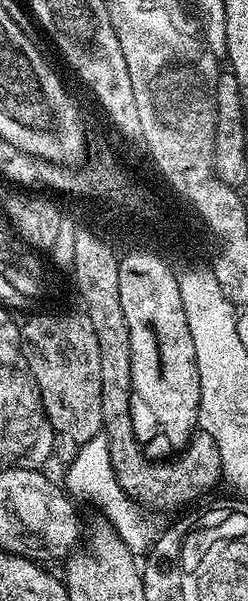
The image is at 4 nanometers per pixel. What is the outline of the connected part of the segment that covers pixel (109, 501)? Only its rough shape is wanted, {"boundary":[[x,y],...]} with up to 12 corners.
{"boundary":[[104,435],[79,445],[67,491],[89,500],[129,551],[147,553],[153,517],[129,498]]}

